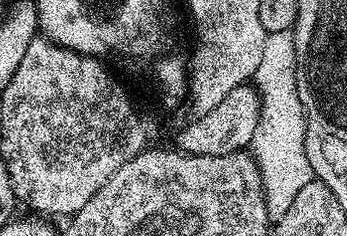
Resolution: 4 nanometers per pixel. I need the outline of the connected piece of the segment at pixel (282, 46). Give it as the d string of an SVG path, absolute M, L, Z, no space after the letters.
M292 30L264 35L262 61L254 79L260 95L260 119L252 137L250 153L260 169L268 217L275 220L286 216L294 196L314 181L310 160L306 156L306 120L296 79L296 45Z

